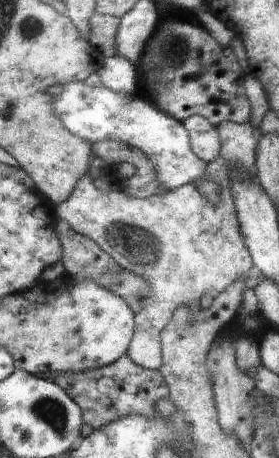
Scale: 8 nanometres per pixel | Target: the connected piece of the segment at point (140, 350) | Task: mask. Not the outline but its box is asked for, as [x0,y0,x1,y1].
[57,120,263,370]

